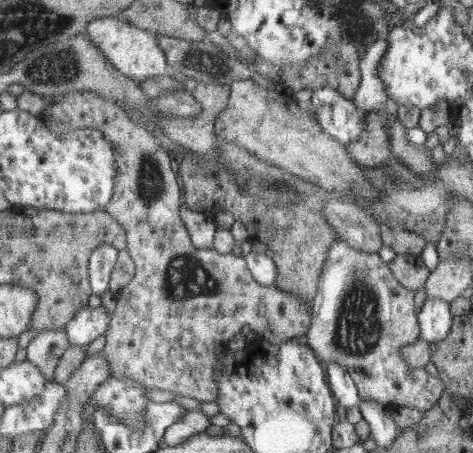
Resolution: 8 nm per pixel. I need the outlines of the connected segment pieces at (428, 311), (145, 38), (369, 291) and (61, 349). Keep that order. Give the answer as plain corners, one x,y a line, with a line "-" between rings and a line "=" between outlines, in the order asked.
426,297
419,320
423,339
429,343
444,340
452,330
452,314
448,302
442,299
=
116,14
95,20
86,28
88,37
98,43
98,47
106,53
114,66
129,77
130,81
137,82
158,77
164,73
173,73
169,58
162,50
158,37
150,28
142,28
128,21
122,14
=
339,240
329,251
324,265
318,294
314,300
315,320
305,341
315,348
316,354
324,358
326,364
338,362
348,368
359,386
361,398
372,399
389,406
414,407
424,413
443,396
445,387
440,380
432,380
422,367
413,367
404,360
402,350
406,344
418,340
416,304
408,300
408,289
395,278
389,263
378,253
364,252
=
68,326
51,329
50,332
42,331
42,334
36,336
32,344
27,346
26,359
34,362
46,373
46,377
50,380
48,386
57,384
55,372
58,370
58,364
72,345
74,345
72,344
72,338
68,338

